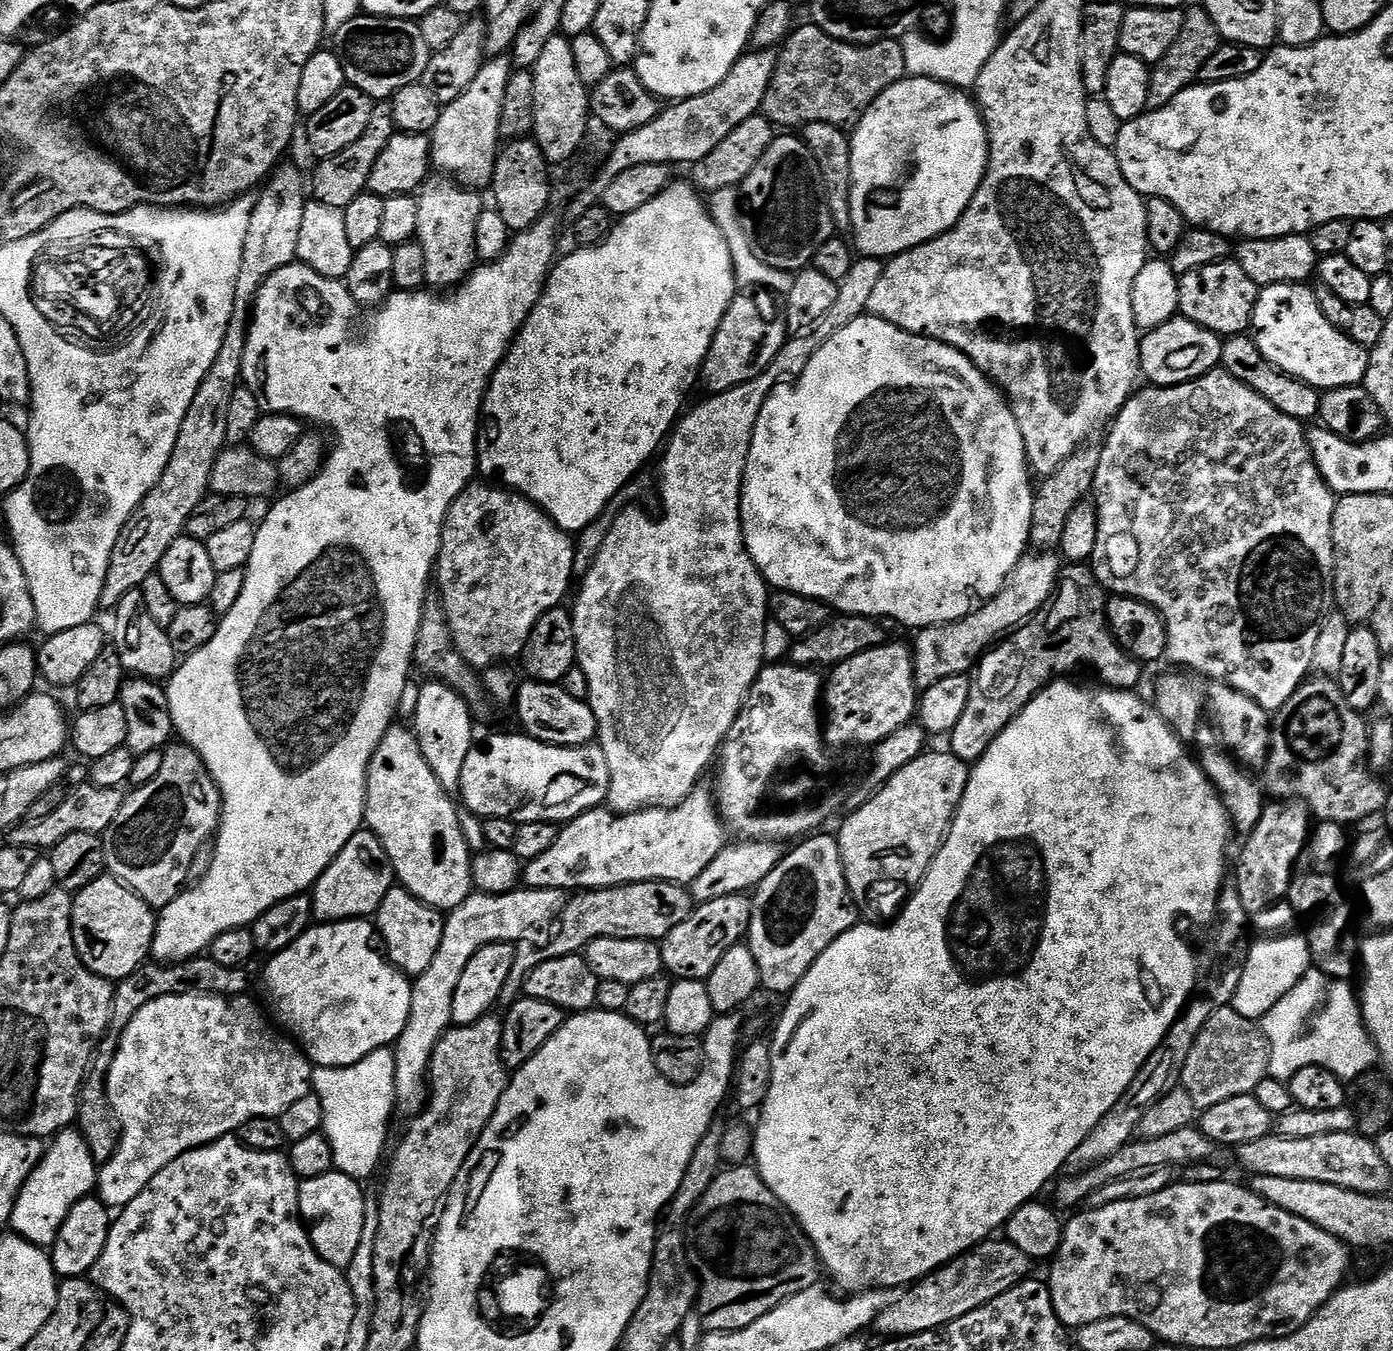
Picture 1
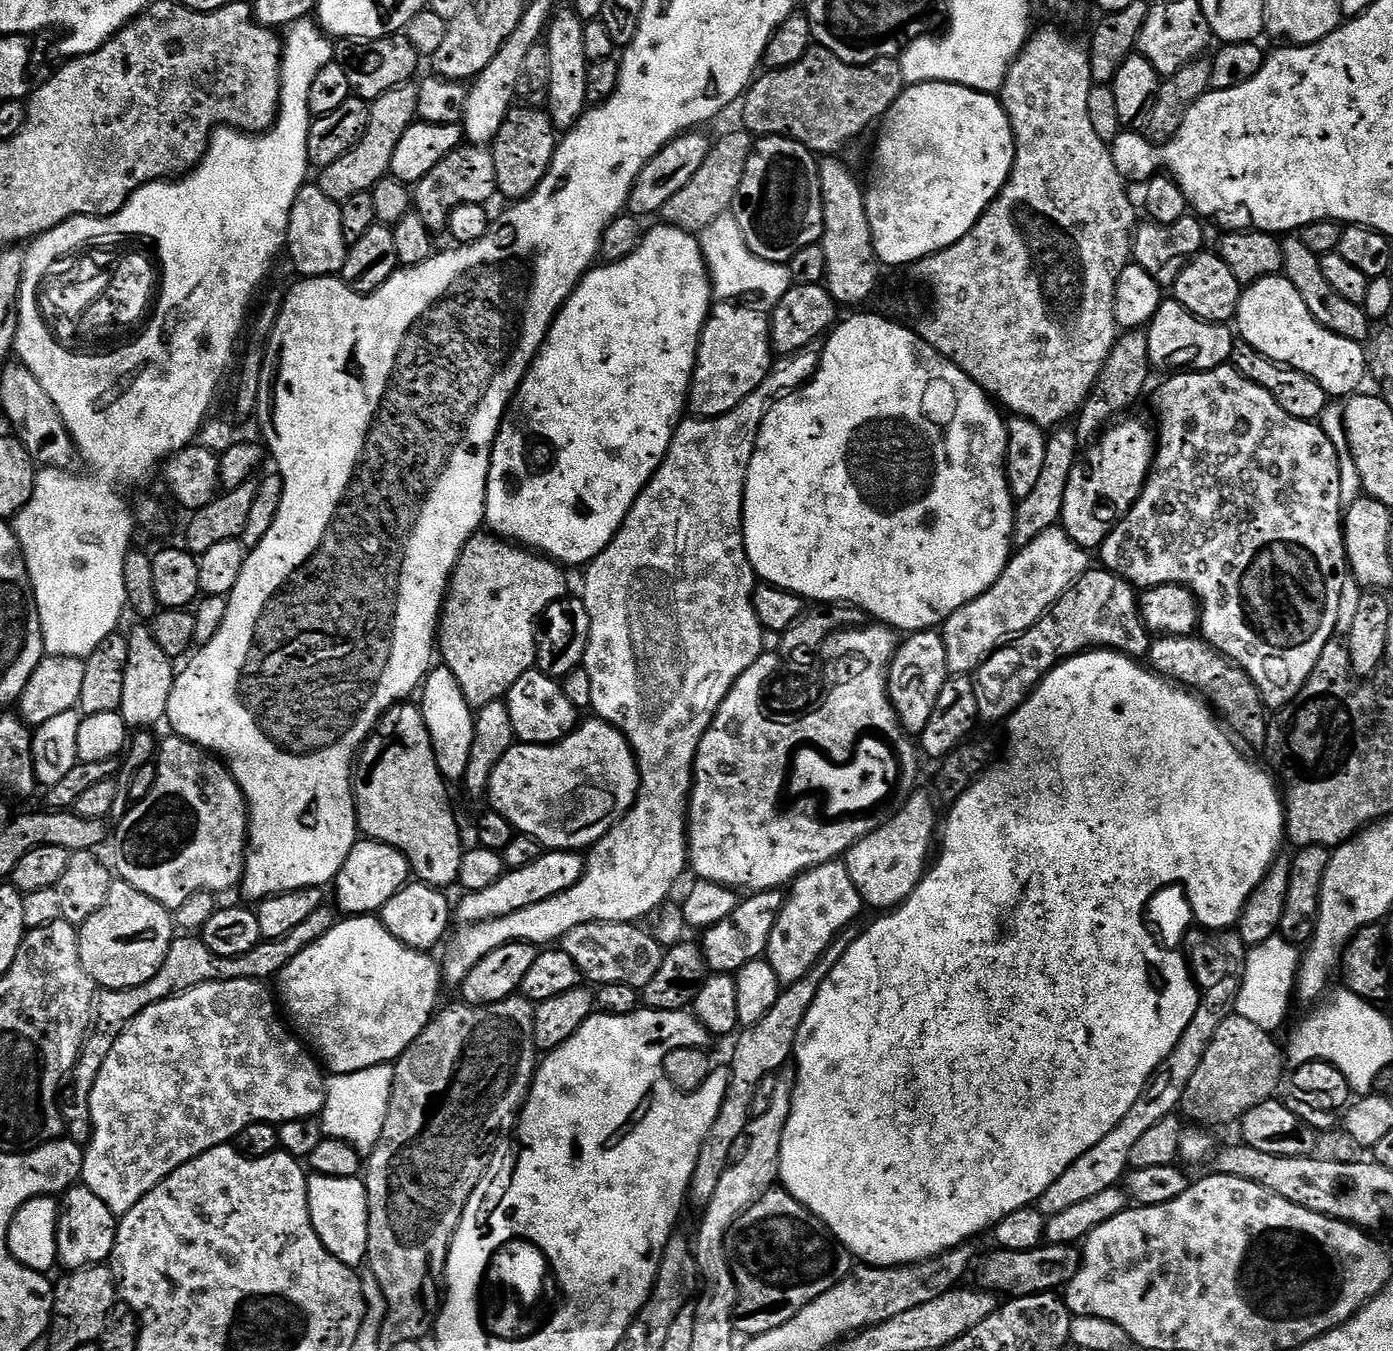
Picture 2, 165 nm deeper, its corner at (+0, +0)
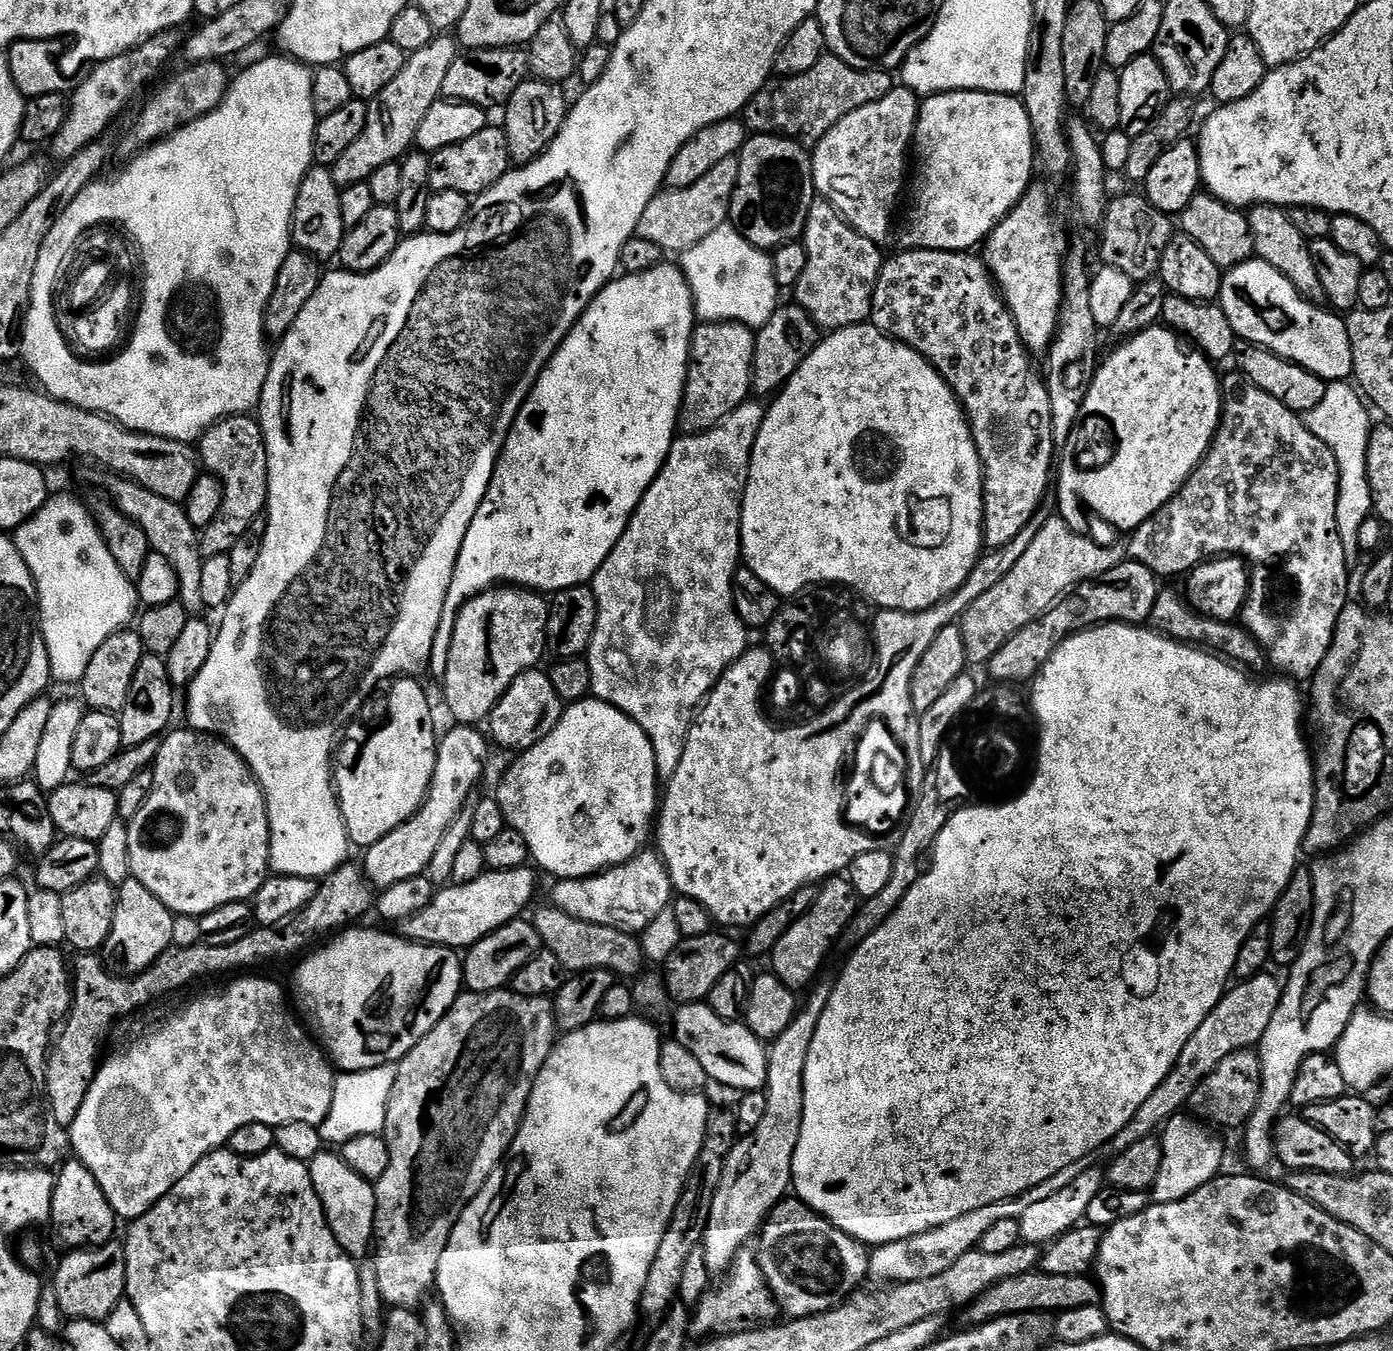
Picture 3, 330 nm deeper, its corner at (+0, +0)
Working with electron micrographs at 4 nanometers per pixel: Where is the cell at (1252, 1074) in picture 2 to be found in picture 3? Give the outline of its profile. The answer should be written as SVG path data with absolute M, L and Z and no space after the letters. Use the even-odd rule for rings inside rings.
M1251 1049L1235 1052L1224 1058L1219 1066L1196 1088L1188 1103L1193 1117L1205 1125L1220 1128L1241 1129L1248 1123L1250 1114L1257 1108L1261 1096L1261 1062Z

